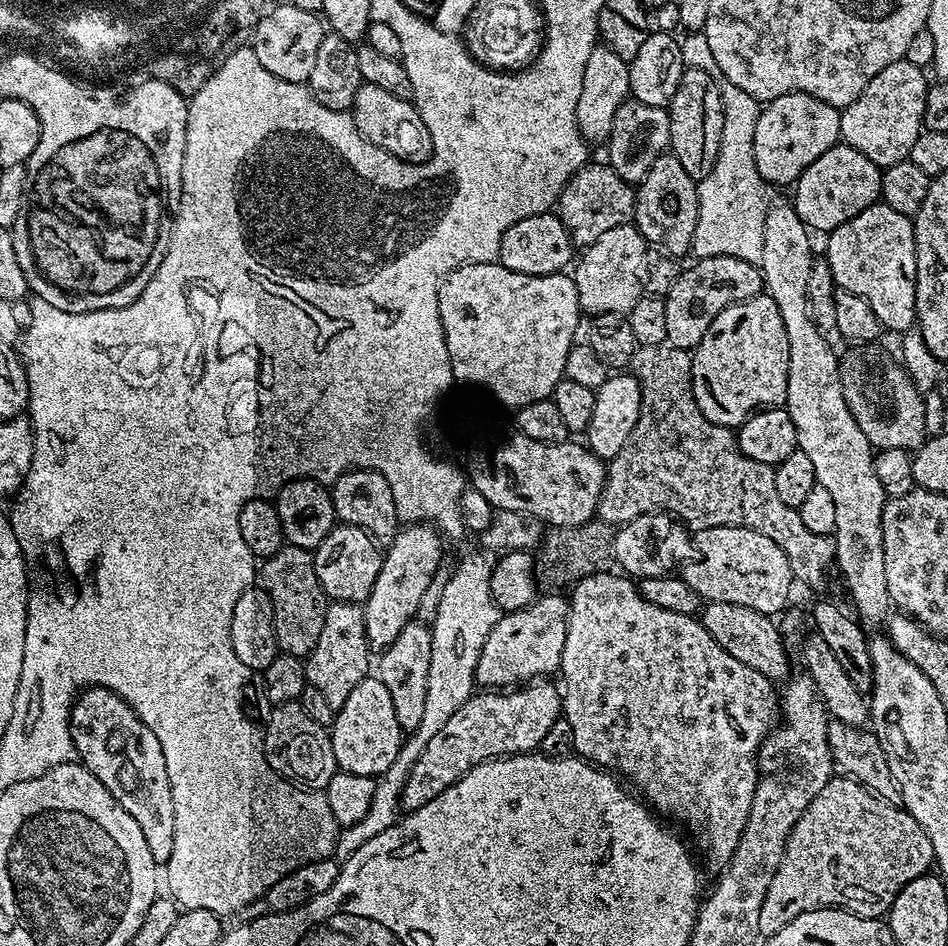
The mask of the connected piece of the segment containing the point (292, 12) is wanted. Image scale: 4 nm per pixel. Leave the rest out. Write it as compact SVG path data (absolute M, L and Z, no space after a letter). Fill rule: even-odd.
M284 2L277 8L269 7L260 17L252 31L250 47L254 54L258 54L258 62L262 62L262 66L266 66L266 70L270 70L274 78L282 78L291 84L307 85L318 58L318 46L322 46L325 35L325 21L317 13L298 10L298 6Z

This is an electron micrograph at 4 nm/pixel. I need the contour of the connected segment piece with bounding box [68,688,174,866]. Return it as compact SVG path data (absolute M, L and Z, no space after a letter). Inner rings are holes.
M108 688L84 689L72 705L68 725L79 763L138 822L156 865L167 865L174 850L174 798L170 794L170 774L166 774L162 742L154 738L154 730L143 724L133 708Z

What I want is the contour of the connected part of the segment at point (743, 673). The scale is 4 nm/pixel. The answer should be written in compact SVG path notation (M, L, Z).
M611 571L599 572L590 578L577 580L571 589L573 592L568 605L566 646L562 646L562 662L559 670L559 675L564 676L562 716L567 720L569 730L572 731L571 747L575 755L588 761L589 764L595 764L596 767L605 770L615 770L621 777L629 776L644 791L643 799L652 800L651 807L661 817L669 816L672 820L681 820L686 827L692 828L694 835L700 836L702 843L708 844L710 859L727 862L732 859L732 852L740 841L740 829L748 825L748 815L758 779L760 746L781 715L777 685L762 674L758 674L758 670L738 662L734 654L726 654L726 650L710 636L696 616L674 614L674 610L662 610L662 606L654 606L646 602L646 598L642 598L639 587L627 575L612 575Z

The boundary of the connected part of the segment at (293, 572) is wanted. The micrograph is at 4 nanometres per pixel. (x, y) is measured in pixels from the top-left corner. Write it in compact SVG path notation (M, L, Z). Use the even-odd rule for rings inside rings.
M285 543L284 547L278 550L278 554L267 557L259 565L258 580L274 606L274 634L276 635L277 649L285 656L307 657L308 653L314 650L315 643L318 642L324 616L329 607L322 586L318 582L318 574L314 574L312 552L307 548L299 548L293 544Z

